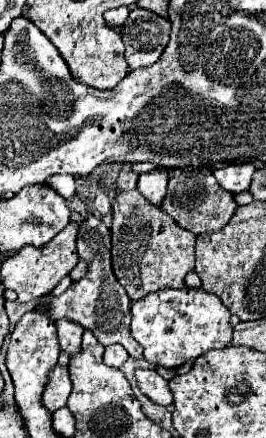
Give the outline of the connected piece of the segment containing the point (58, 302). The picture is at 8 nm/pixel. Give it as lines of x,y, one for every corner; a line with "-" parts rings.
88,215
78,227
76,245
78,245
80,259
88,263
88,273
80,281
74,281
60,297
46,295
40,299
42,305
48,305
48,311
46,311
48,317
52,321
58,321
58,319
76,321
84,329
90,329
102,345
108,347
108,345
120,343
130,353
130,357
142,359
140,343
130,333
130,299
126,295
126,289
116,281
112,273
108,227
98,217

